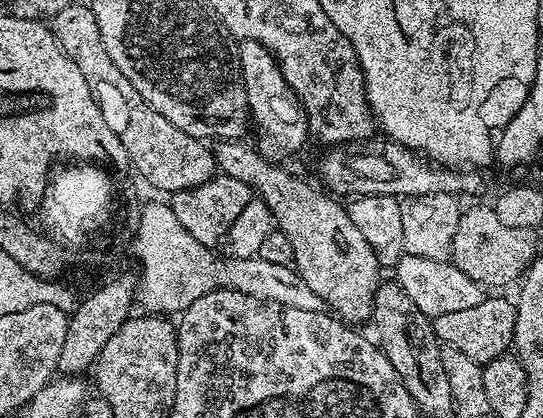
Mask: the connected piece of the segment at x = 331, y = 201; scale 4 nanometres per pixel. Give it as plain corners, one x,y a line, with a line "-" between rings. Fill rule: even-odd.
243,140
218,141
213,148
216,169
222,175
231,176
234,180
250,184
257,193
258,199
263,200
265,206
269,206
278,231
283,232
285,238
289,238
289,242
293,242
293,250
295,251
293,267
295,271
301,274
301,278
305,278
309,290
313,290
313,294
317,294
317,298
321,298
324,305
338,319
352,326
359,326
362,320
370,321
373,298
381,283
381,277
379,277
381,266
377,262
369,242
365,242
361,230
357,230
357,226
353,226
346,207
334,195
324,191
322,187
316,186
314,188
309,181
302,180
301,177
294,176
291,172
286,172
283,169
286,167
266,160
254,147
246,148
245,145

